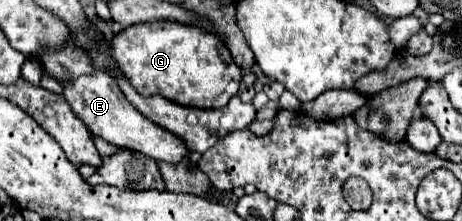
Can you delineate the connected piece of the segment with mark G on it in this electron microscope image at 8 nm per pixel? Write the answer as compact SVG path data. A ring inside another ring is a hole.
M176 20L124 28L112 38L112 50L118 66L142 96L158 94L182 106L222 108L238 92L242 80L242 70L216 34L192 24L176 24Z

